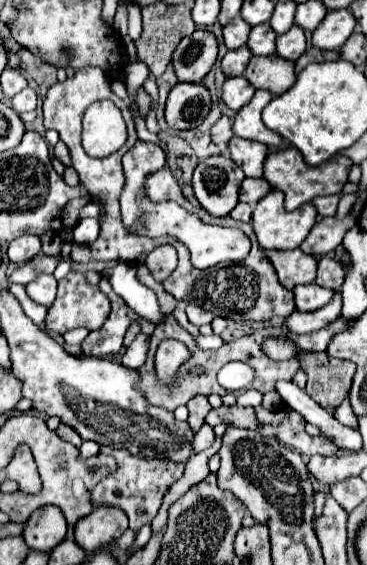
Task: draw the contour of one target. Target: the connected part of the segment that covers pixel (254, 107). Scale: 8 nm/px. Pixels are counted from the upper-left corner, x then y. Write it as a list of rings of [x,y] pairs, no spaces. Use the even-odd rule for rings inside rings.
[[[256,90],[254,98],[242,106],[236,114],[236,120],[232,124],[232,130],[236,136],[240,138],[246,138],[246,140],[256,140],[256,142],[262,142],[266,146],[280,146],[282,144],[282,136],[272,132],[270,128],[264,126],[262,118],[260,118],[260,112],[262,108],[272,100],[272,92],[268,90]]]

